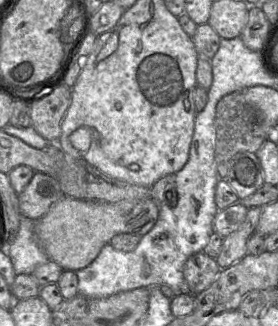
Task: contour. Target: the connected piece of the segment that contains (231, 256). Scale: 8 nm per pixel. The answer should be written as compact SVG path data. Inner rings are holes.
M262 207L249 208L245 220L224 238L220 253L215 259L221 269L233 265L247 254L247 242L255 232L261 213Z

